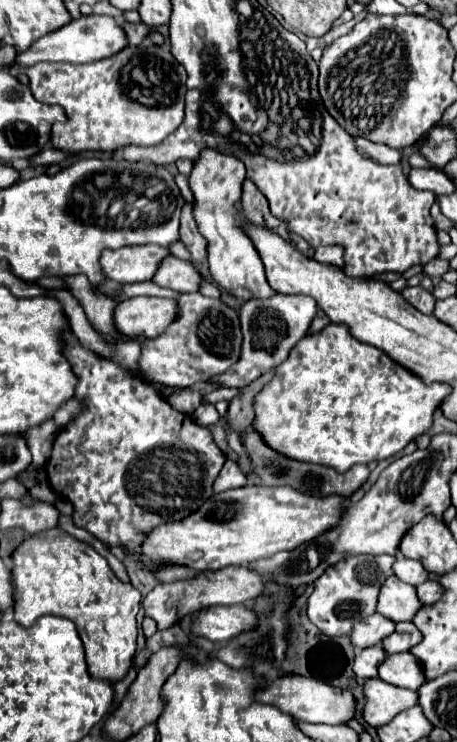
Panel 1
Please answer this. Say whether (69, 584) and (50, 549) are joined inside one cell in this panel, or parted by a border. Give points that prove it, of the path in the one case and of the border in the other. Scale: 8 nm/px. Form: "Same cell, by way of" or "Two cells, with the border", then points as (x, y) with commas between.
Same cell, by way of (58, 581), (63, 559)

